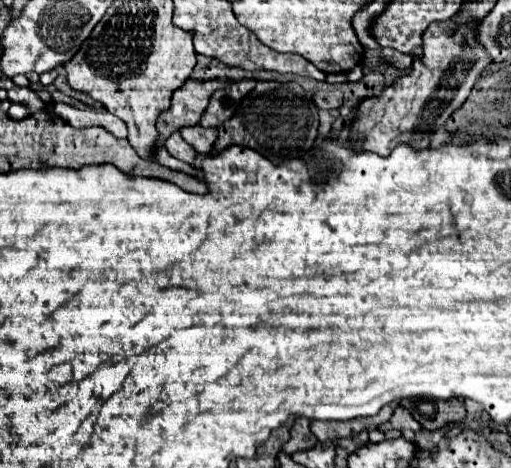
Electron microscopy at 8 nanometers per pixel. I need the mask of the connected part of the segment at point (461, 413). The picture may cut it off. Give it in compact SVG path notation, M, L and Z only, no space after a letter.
M406 398L400 406L408 408L410 414L426 430L438 430L450 422L460 422L466 416L464 404L458 398L436 400L436 398Z

